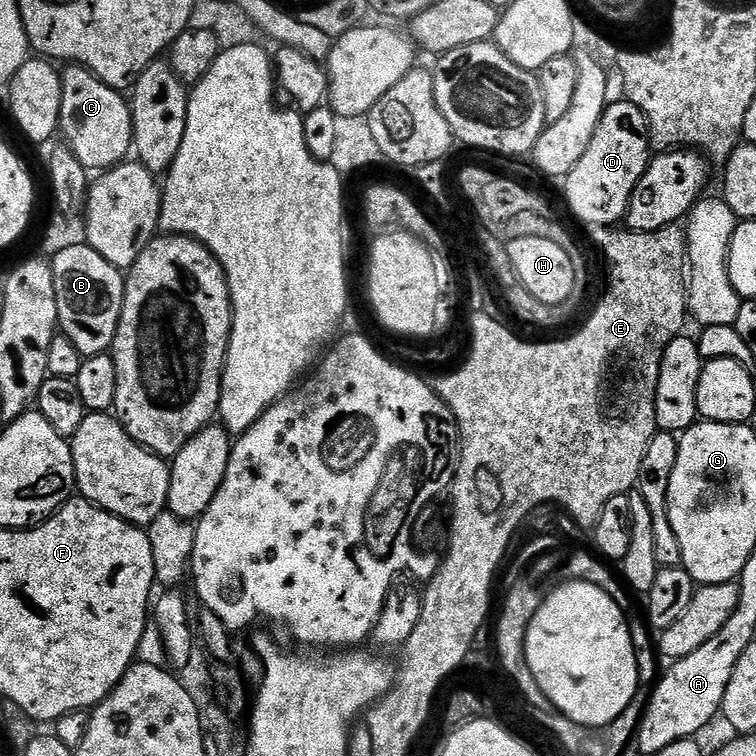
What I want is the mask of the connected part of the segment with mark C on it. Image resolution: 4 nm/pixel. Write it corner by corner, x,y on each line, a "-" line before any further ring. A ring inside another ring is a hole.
69,63
60,72
62,106
60,107
59,135
78,162
88,170
115,168
132,152
132,110
119,91
102,82
89,68

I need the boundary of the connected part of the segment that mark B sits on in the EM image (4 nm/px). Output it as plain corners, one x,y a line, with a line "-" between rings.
78,242
74,246
67,247
66,250
51,257
50,263
53,270
54,298
57,300
59,331
80,351
81,357
108,352
116,337
124,305
125,273
110,262
106,262
106,258
102,258
102,254
98,254
98,250
94,250
86,242

